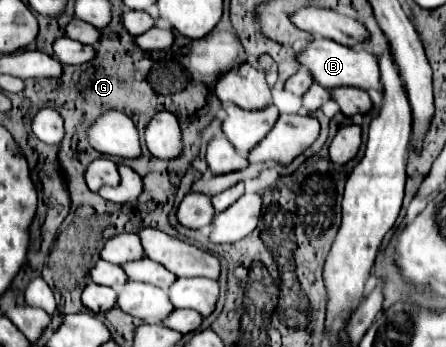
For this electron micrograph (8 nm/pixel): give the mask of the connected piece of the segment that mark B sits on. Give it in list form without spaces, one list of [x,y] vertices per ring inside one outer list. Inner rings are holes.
[[[314,39],[300,55],[298,61],[302,63],[302,67],[310,69],[312,77],[316,83],[320,83],[322,87],[336,89],[336,87],[358,87],[358,89],[376,89],[378,93],[384,91],[384,87],[380,87],[380,67],[378,67],[378,57],[362,51],[362,49],[350,49],[344,47],[336,41],[330,39]]]

